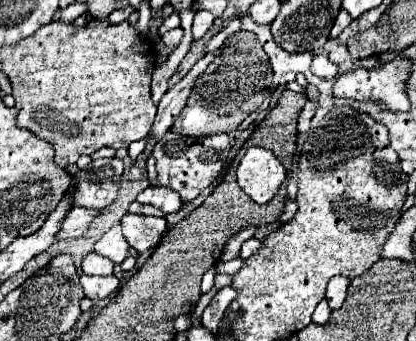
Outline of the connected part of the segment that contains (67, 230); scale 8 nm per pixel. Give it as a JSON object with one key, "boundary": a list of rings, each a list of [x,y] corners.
{"boundary":[[[85,207],[72,208],[72,211],[64,217],[62,231],[60,231],[60,235],[56,235],[56,239],[83,236],[97,215],[98,211],[92,211],[92,209]]]}

